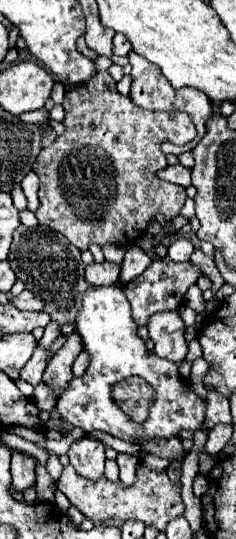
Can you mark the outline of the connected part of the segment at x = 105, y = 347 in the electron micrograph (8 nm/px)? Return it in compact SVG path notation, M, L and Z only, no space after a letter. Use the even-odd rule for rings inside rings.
M118 285L94 287L84 293L82 309L76 315L76 329L82 337L84 349L92 355L92 361L84 377L72 379L68 391L56 403L56 411L64 421L72 423L74 427L82 427L88 433L110 433L128 443L134 443L134 439L148 441L152 437L174 437L182 429L196 431L200 427L200 423L204 421L206 403L200 401L192 389L184 387L182 377L178 375L178 363L170 363L166 359L156 357L154 353L146 353L144 341L136 333L136 323L132 321L128 299L124 297ZM132 375L146 379L154 387L150 415L142 425L136 425L126 415L122 415L110 397L112 385Z

